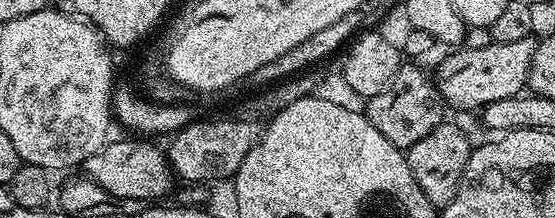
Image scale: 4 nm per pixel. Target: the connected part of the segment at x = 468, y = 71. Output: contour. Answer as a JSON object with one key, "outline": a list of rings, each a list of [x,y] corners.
{"outline":[[[529,37],[522,41],[510,41],[509,43],[494,43],[486,45],[486,49],[456,49],[440,63],[440,68],[434,71],[436,87],[440,91],[440,97],[449,108],[457,107],[460,111],[472,111],[482,109],[494,101],[502,101],[506,97],[514,97],[521,94],[528,87],[528,74],[532,68],[532,58],[536,52],[537,40]]]}

